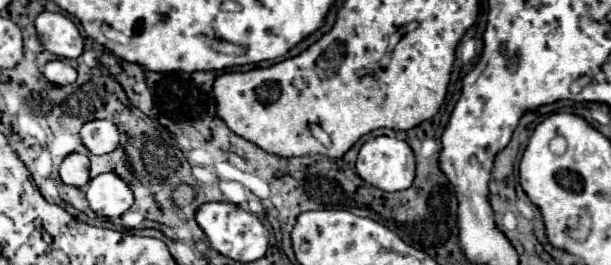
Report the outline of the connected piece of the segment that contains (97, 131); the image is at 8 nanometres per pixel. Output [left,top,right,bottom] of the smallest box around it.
[81,120,119,154]

